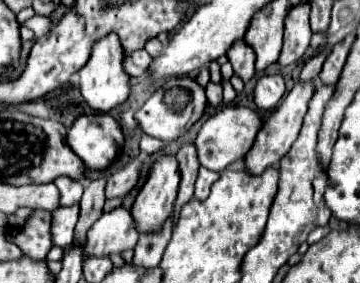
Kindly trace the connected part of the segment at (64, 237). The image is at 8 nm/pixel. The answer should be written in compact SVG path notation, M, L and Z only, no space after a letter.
M79 205L59 207L53 211L53 227L51 227L52 243L64 249L66 242L72 238L75 223L79 217Z

